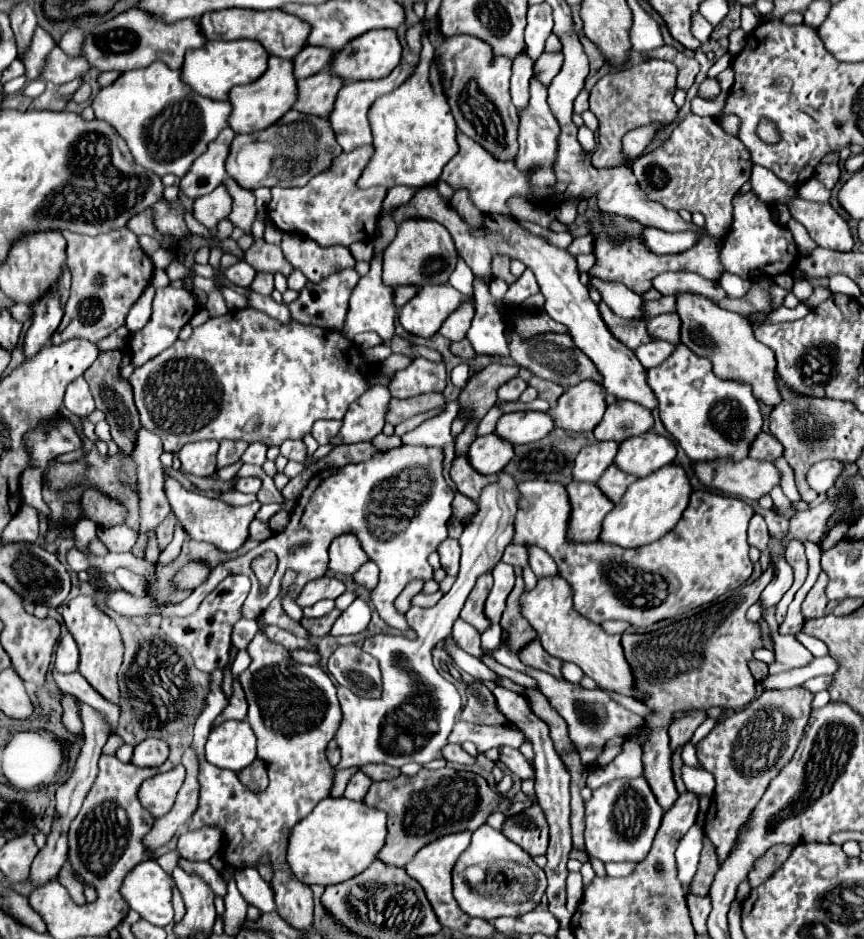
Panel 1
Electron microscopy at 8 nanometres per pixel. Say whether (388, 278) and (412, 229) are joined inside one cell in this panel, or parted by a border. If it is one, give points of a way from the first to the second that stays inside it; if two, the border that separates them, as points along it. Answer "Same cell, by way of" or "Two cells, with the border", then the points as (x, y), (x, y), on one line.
Same cell, by way of (394, 266)

